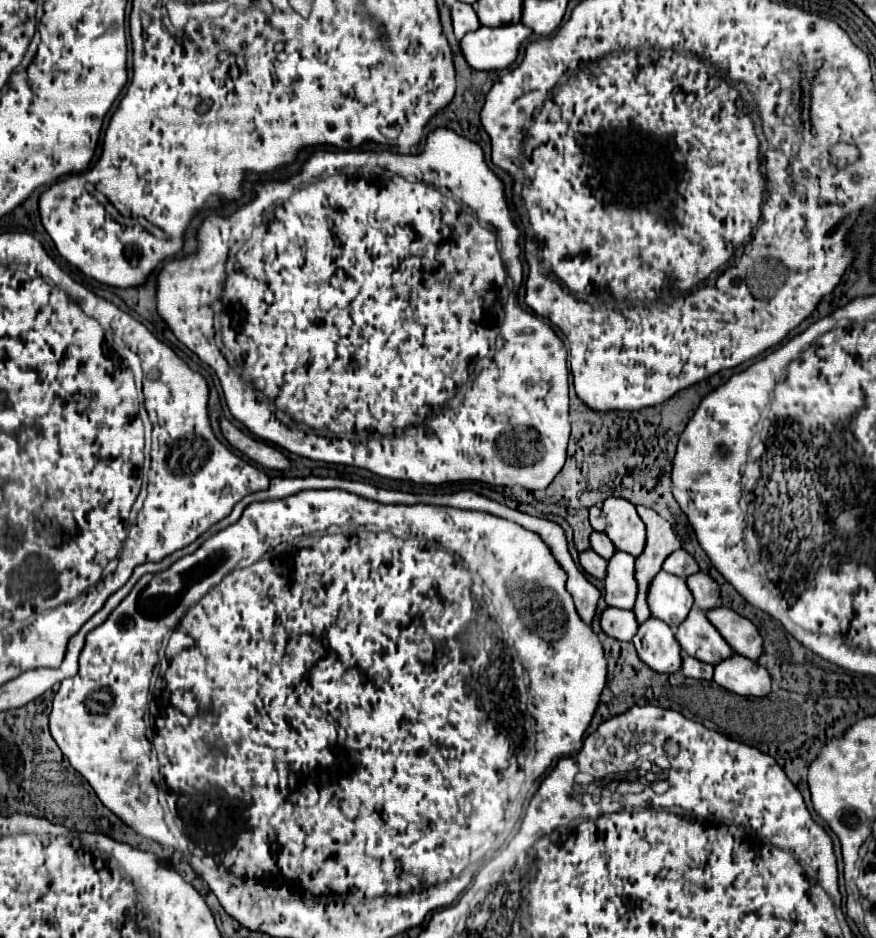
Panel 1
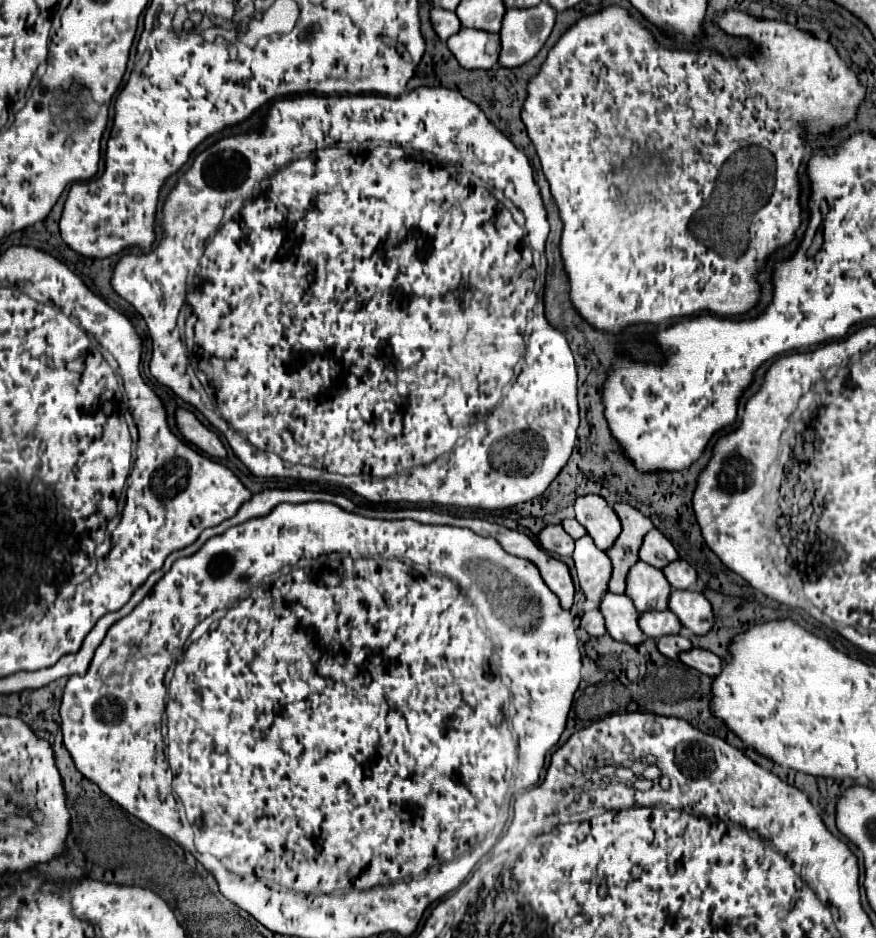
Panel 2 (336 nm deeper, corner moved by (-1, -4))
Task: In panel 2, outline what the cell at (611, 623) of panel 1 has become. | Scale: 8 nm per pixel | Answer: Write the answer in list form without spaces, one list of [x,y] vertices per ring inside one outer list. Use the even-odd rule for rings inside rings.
[[[598,608],[588,610],[582,616],[582,624],[580,624],[590,636],[604,636],[606,634],[606,624],[604,624],[604,616],[602,612],[598,612]]]

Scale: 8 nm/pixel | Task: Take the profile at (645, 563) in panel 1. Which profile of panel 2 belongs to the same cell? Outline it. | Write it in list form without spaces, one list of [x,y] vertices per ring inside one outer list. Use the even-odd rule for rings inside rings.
[[[614,504],[614,510],[622,522],[622,534],[610,552],[606,552],[614,564],[610,592],[624,594],[626,590],[626,574],[638,562],[638,550],[642,546],[644,536],[654,528],[650,518],[630,508],[628,504]]]

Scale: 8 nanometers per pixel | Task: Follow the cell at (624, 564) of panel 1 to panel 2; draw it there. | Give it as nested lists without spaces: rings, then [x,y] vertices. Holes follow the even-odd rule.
[[[582,536],[580,540],[576,540],[576,550],[572,558],[576,562],[578,582],[582,592],[586,594],[588,604],[598,606],[602,602],[602,596],[608,592],[612,560],[606,552],[594,546],[594,540],[590,536]]]

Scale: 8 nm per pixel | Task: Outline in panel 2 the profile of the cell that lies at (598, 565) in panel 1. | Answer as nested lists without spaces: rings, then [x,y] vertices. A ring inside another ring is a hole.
[[[546,526],[540,532],[540,544],[558,556],[572,556],[574,552],[574,538],[570,538],[562,526]]]

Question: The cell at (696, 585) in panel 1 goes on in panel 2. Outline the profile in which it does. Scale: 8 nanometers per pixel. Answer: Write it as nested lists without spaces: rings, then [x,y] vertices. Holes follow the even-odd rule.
[[[676,560],[662,570],[674,590],[690,590],[696,582],[696,570],[686,560]]]

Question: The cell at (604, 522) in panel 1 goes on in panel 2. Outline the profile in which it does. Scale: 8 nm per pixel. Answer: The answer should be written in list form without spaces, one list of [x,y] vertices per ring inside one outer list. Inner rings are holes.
[[[588,494],[580,496],[574,508],[576,508],[576,520],[594,538],[594,544],[602,550],[610,550],[618,540],[618,534],[622,532],[622,524],[616,512],[608,506],[608,502],[602,496]]]

